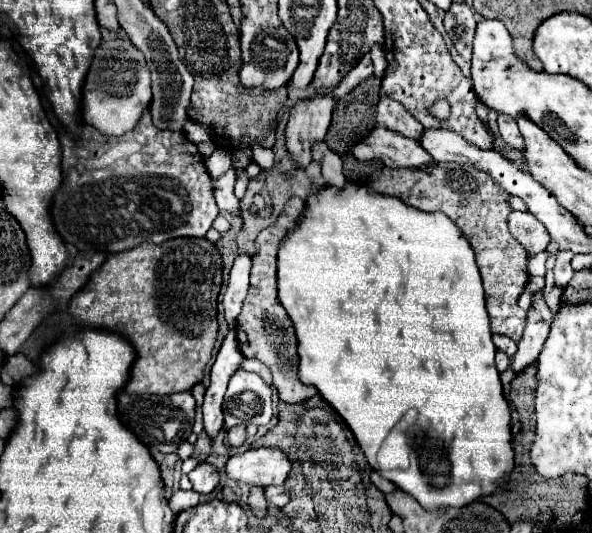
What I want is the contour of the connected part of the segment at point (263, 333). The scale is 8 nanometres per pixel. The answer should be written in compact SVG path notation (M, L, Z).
M293 197L287 203L291 203L291 207L283 209L277 223L263 229L255 239L257 253L253 255L249 293L245 297L241 315L237 319L237 341L239 341L239 349L245 357L255 357L271 369L273 383L279 391L281 401L285 401L285 403L303 403L303 401L311 399L317 391L315 391L315 387L307 387L299 381L295 331L291 327L289 315L285 313L281 303L277 303L277 287L275 287L275 283L277 283L277 275L275 275L275 271L277 271L275 269L277 267L277 249L281 245L281 239L287 235L287 231L291 231L297 225L295 221L297 221L297 217L301 215L301 211L305 207L305 203L299 197Z

